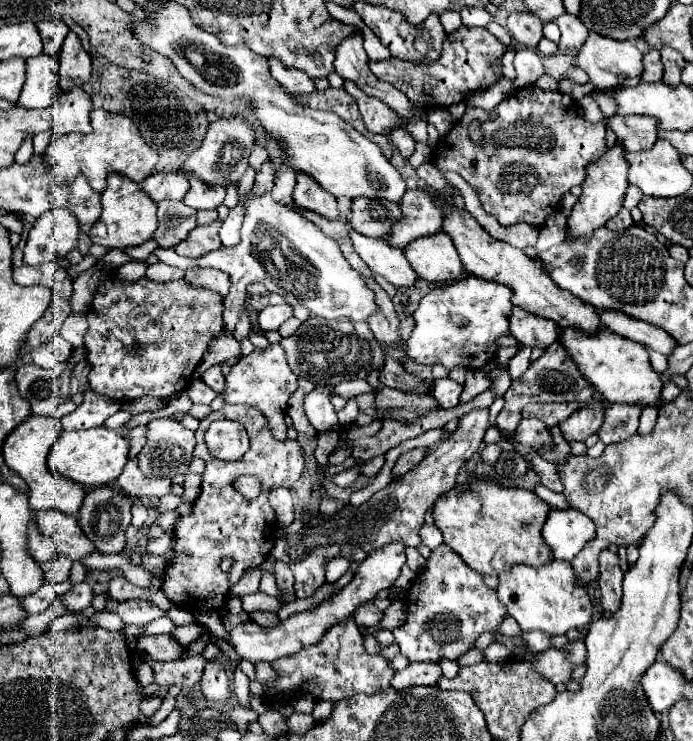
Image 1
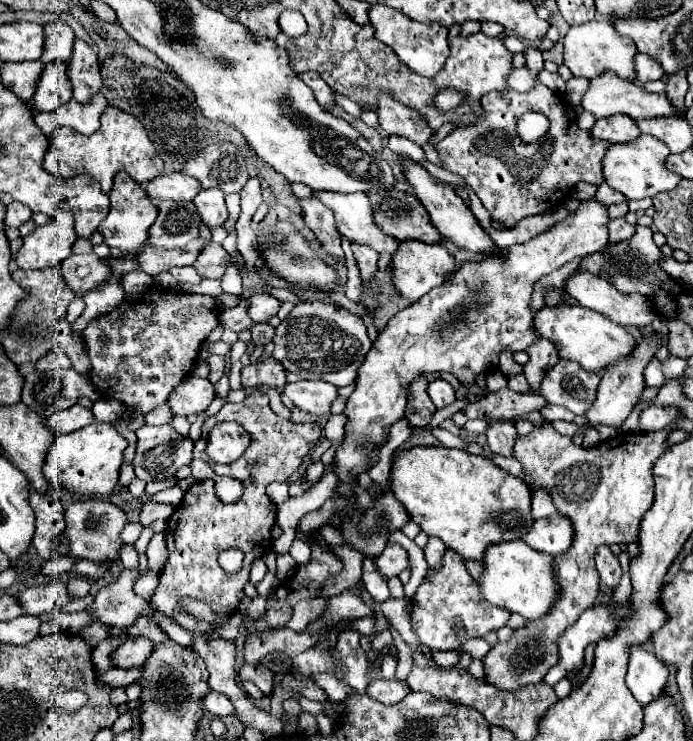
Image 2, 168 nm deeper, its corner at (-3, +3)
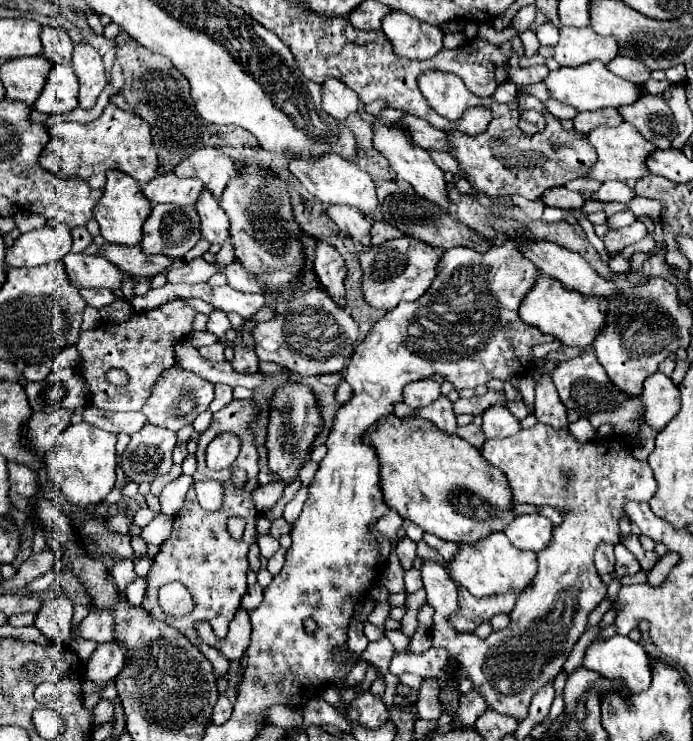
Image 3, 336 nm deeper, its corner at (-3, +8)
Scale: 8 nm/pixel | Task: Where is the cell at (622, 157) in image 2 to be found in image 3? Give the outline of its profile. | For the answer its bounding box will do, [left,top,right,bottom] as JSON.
[588,122,656,182]

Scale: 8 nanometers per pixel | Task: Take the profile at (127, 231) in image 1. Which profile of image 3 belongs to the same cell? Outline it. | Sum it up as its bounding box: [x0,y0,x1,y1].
[94,170,152,246]

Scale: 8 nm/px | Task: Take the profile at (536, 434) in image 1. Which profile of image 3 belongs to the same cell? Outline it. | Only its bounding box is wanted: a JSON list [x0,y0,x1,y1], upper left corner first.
[420,424,656,720]

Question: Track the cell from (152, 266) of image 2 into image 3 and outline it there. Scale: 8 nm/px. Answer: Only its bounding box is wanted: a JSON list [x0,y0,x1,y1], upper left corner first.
[100,244,174,278]

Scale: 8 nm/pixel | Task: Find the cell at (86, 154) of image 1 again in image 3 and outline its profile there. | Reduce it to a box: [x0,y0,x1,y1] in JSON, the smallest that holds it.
[40,104,160,188]

